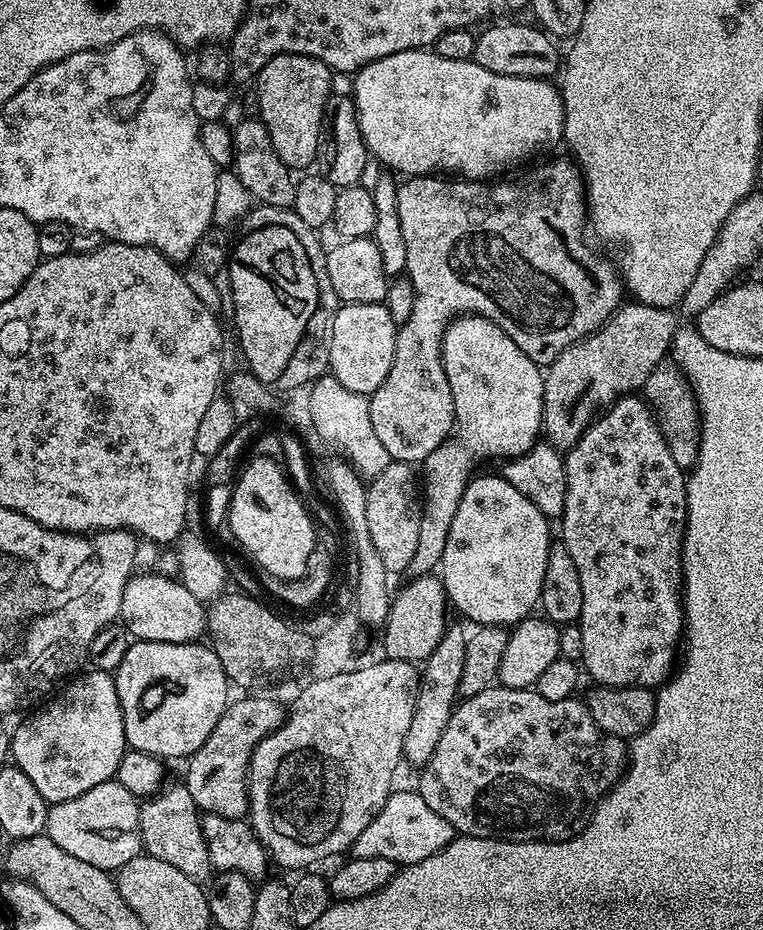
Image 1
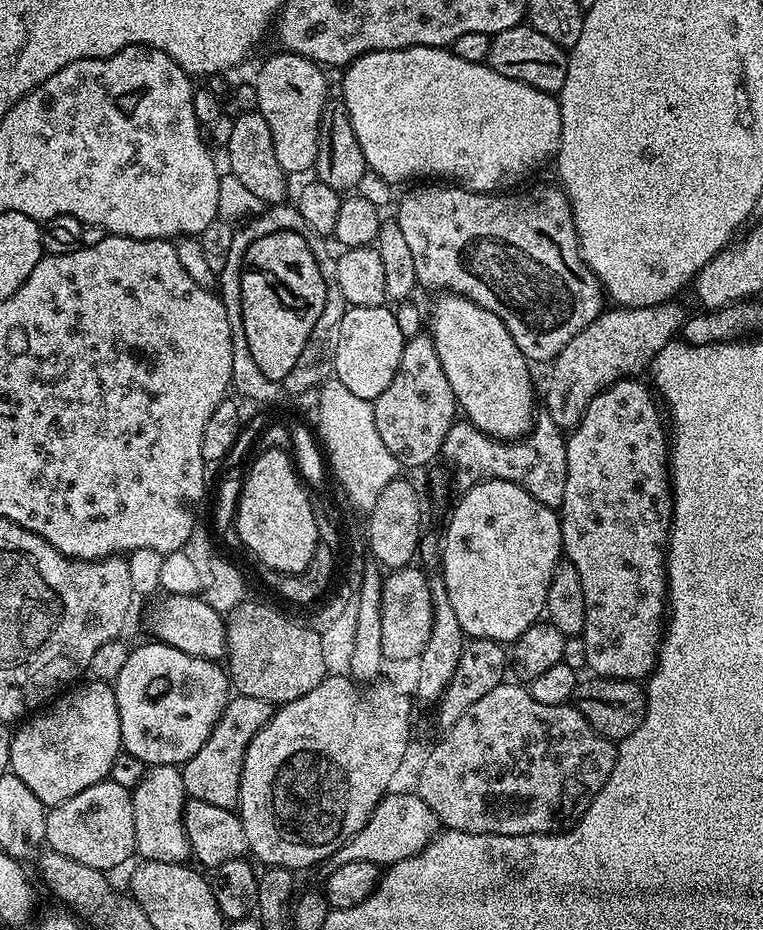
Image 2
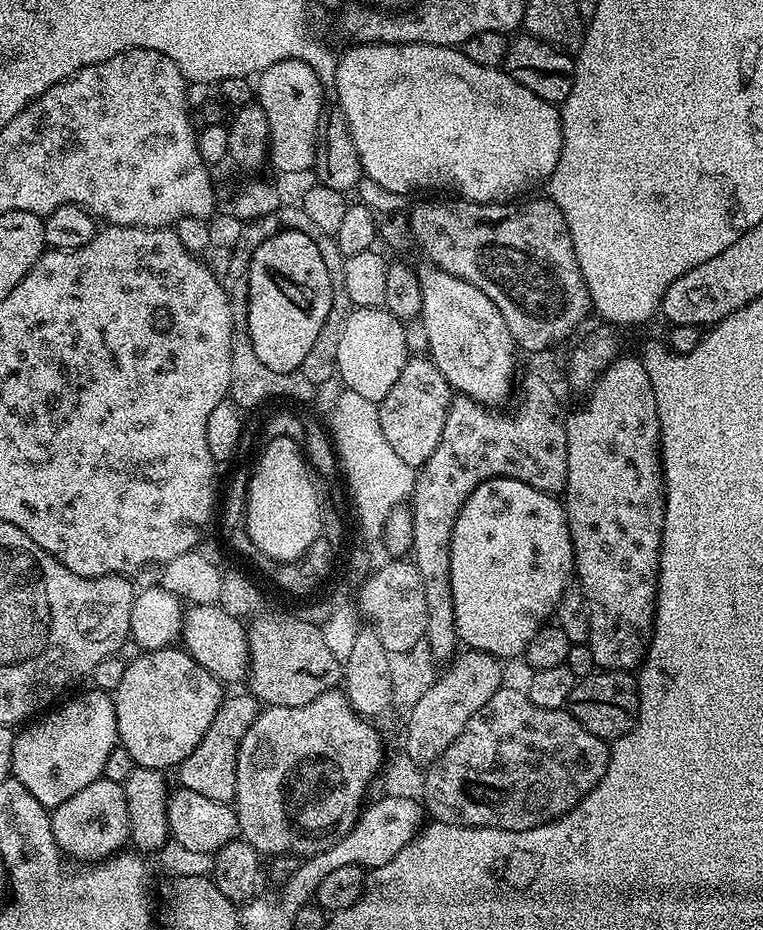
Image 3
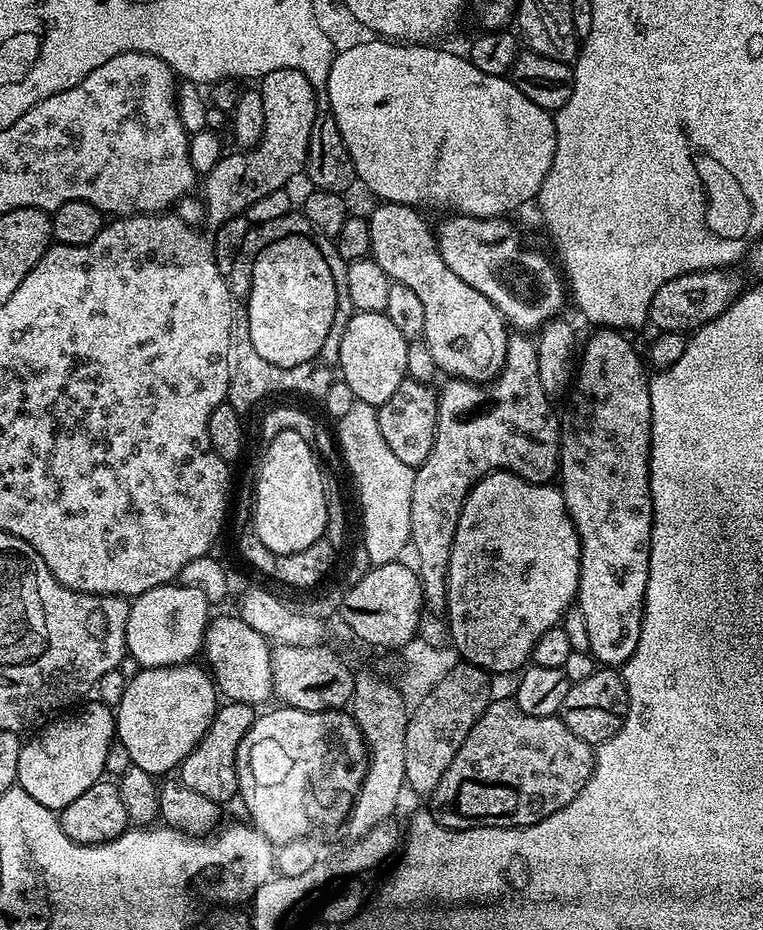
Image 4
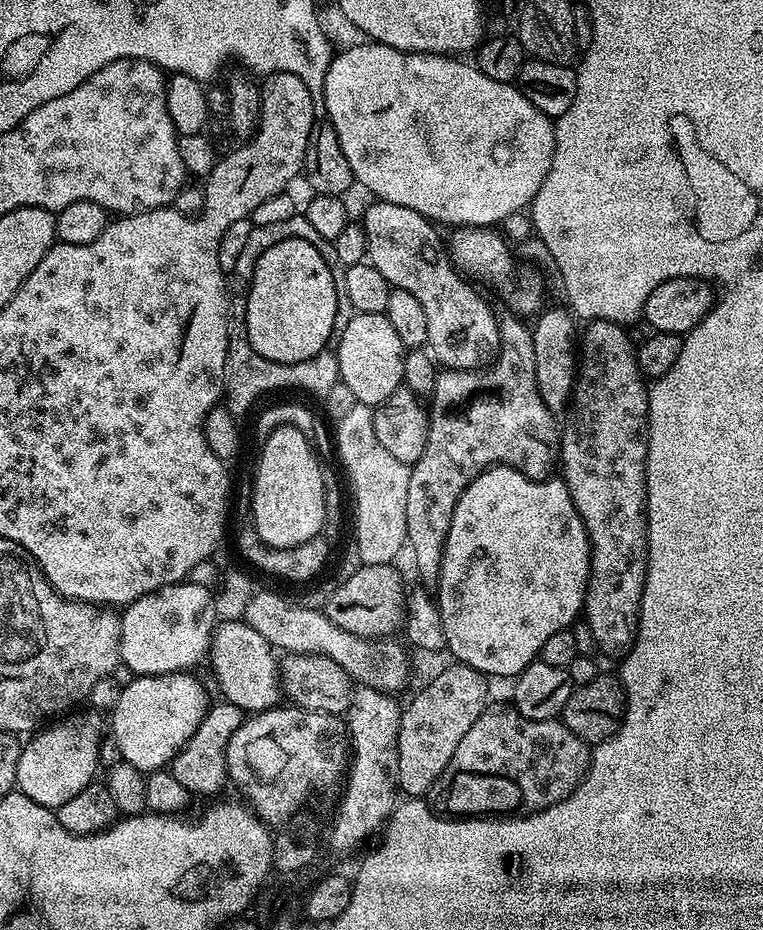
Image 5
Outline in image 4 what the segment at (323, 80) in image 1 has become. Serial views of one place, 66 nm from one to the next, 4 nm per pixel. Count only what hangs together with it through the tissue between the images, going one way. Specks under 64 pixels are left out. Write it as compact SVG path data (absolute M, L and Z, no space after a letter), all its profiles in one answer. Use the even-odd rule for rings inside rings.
M274 70L259 81L258 90L262 94L262 110L264 111L262 139L255 148L236 150L233 156L221 155L218 166L214 166L214 170L210 170L203 177L204 194L202 193L202 200L206 205L207 223L212 223L212 226L222 225L230 218L247 213L248 208L254 202L258 202L258 198L264 198L266 194L281 191L284 184L294 174L305 171L308 162L308 144L314 138L318 117L316 95L310 82L306 82L306 74L298 74L298 70Z

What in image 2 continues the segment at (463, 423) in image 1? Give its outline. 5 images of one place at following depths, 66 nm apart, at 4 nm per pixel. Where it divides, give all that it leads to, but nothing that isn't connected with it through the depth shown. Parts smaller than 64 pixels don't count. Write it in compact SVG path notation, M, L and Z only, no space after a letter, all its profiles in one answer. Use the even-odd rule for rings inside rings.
M440 294L432 304L432 316L430 312L430 335L438 362L442 362L442 370L446 374L446 382L450 382L450 390L454 390L459 411L463 419L469 420L478 430L485 432L496 440L518 440L527 436L534 423L534 411L532 403L538 400L538 396L532 393L532 372L530 361L518 350L514 338L510 338L510 330L498 318L498 314L490 314L482 306L470 302L465 296L455 294Z

